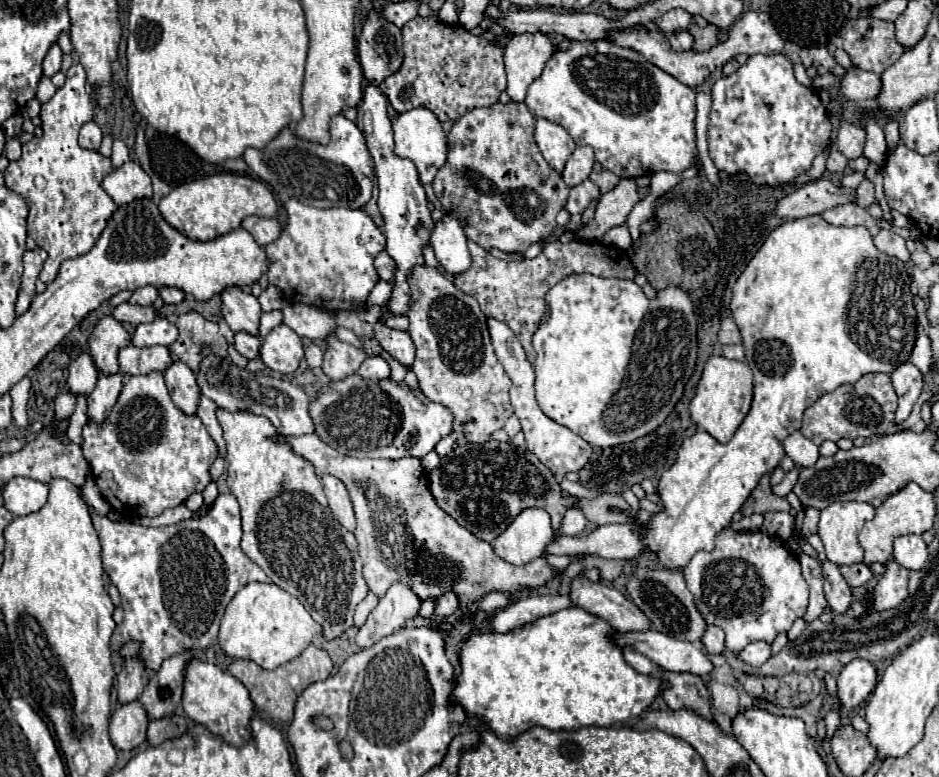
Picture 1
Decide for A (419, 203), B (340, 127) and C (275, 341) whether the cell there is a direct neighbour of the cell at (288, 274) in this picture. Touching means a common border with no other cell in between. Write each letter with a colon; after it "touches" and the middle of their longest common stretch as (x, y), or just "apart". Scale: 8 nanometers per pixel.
A: touches (385, 237)
B: touches (322, 208)
C: apart

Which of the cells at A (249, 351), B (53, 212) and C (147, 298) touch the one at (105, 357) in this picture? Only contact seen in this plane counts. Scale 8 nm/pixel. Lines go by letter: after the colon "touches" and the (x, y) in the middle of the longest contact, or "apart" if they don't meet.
A: apart
B: apart
C: apart

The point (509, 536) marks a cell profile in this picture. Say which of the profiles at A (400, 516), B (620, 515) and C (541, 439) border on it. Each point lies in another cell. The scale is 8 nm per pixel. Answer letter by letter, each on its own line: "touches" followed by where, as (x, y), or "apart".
A: touches (511, 562)
B: touches (528, 508)
C: apart

